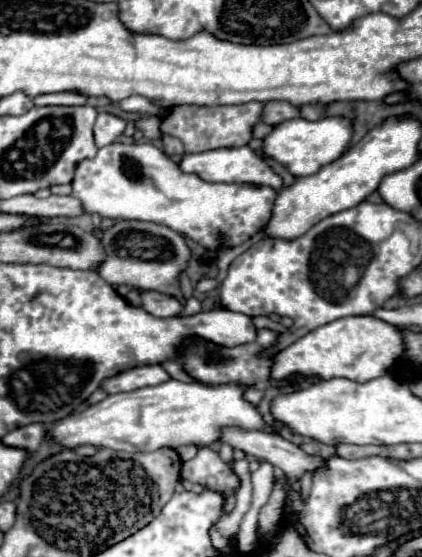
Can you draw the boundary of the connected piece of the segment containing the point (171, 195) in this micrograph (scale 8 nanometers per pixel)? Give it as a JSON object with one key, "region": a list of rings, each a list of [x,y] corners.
{"region":[[[152,142],[108,144],[96,158],[84,160],[72,180],[72,196],[80,198],[88,214],[112,220],[146,220],[168,226],[210,252],[234,248],[256,236],[272,216],[276,190],[254,184],[214,184],[186,174]]]}

